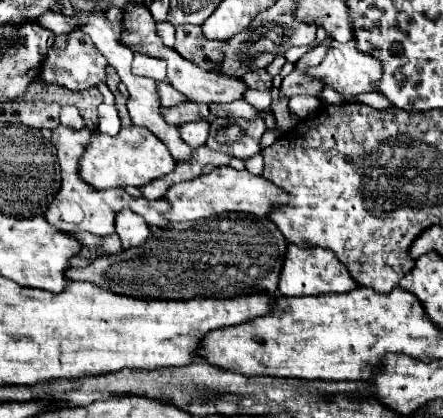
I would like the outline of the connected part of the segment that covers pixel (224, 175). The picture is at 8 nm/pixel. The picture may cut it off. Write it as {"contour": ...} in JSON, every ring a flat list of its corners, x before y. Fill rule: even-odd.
{"contour":[[225,165,225,167,215,167,211,173,169,187,165,199,171,205,171,209,165,213,167,221,197,221,201,217,211,217,229,211,267,217,269,209,285,203,289,195,285,191,279,191,279,187,275,187,271,181,263,179,261,175,235,171,233,167]]}

